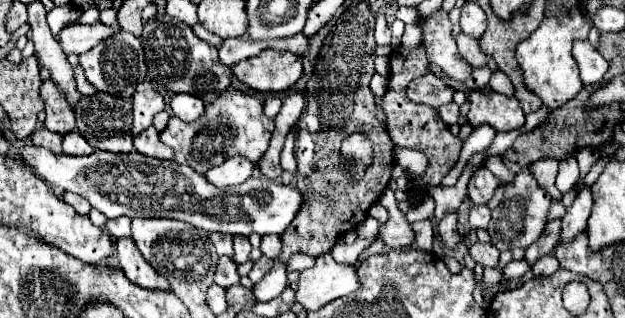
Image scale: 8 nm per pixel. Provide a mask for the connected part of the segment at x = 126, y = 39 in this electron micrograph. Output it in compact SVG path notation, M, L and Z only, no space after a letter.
M119 31L109 39L103 39L91 51L79 55L79 65L85 69L85 77L95 89L121 99L131 99L137 83L147 79L147 65L141 39L127 31Z

